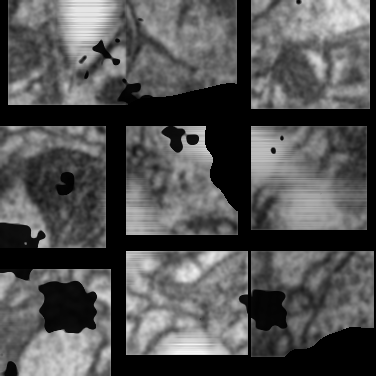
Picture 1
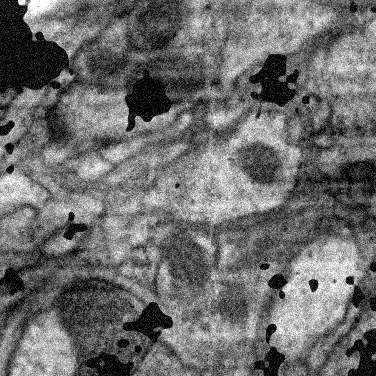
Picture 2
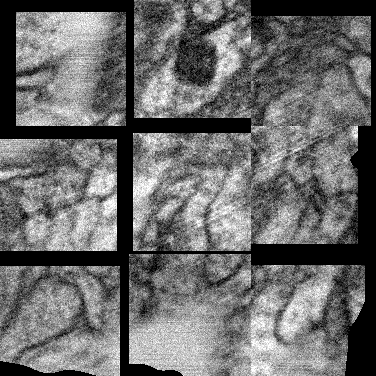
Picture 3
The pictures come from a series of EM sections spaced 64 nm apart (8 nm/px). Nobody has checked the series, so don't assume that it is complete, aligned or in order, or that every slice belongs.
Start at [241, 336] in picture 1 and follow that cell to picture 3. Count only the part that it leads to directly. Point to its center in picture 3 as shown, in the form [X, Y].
[105, 175]

